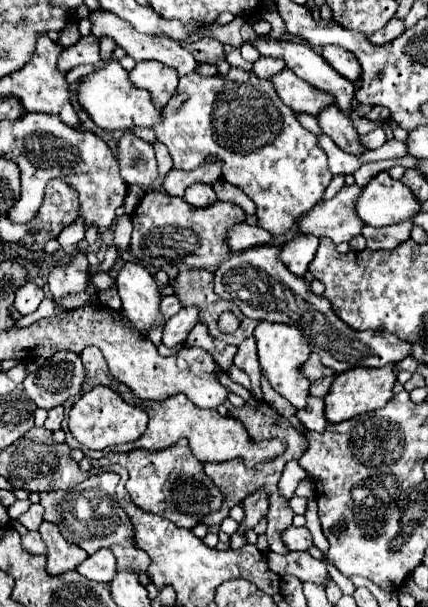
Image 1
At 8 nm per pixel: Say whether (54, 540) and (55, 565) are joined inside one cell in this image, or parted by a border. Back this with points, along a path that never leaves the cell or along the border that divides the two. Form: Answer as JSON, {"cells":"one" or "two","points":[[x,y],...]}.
{"cells":"one","points":[[64,553]]}

